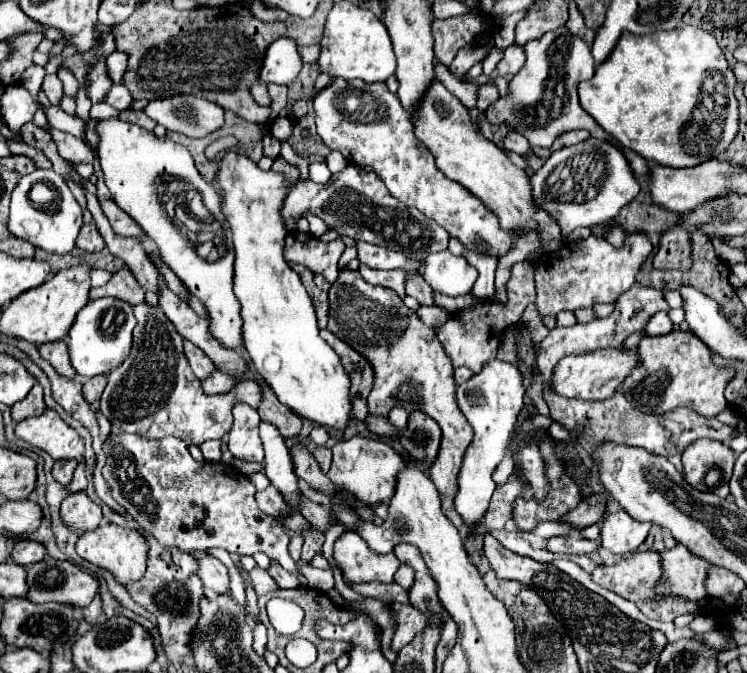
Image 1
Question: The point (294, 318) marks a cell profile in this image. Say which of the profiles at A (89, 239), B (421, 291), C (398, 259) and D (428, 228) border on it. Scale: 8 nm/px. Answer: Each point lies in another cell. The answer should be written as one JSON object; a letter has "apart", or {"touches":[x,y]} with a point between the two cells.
{"A":"apart","B":"apart","C":"apart","D":{"touches":[282,203]}}

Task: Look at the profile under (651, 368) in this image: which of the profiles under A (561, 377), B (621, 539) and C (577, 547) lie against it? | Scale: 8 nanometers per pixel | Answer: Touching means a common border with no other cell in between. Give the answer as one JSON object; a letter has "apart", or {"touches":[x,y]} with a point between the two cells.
{"A":{"touches":[631,370]},"B":"apart","C":"apart"}

